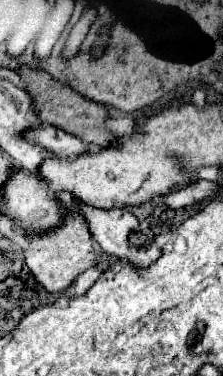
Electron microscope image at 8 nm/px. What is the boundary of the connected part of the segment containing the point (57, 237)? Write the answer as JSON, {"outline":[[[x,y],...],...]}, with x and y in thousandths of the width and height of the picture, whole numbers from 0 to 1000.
{"outline":[[[305,551],[305,566],[269,609],[206,625],[143,625],[135,646],[143,652],[108,668],[117,705],[135,710],[152,737],[197,758],[197,769],[233,779],[269,779],[305,769],[332,753],[332,742],[359,731],[359,721],[422,710],[439,689],[430,662],[395,657],[413,652],[413,620],[395,614],[386,582],[350,561],[323,561],[323,551]]]}

